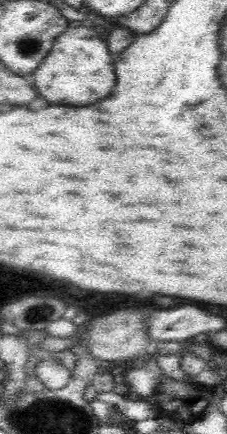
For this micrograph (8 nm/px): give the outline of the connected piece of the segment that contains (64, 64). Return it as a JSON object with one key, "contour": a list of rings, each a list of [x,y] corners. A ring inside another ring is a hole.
{"contour":[[[90,24],[68,27],[57,36],[49,56],[45,56],[41,66],[33,72],[37,94],[51,104],[67,106],[91,106],[109,96],[115,86],[115,68],[111,66],[113,60],[107,46]]]}

